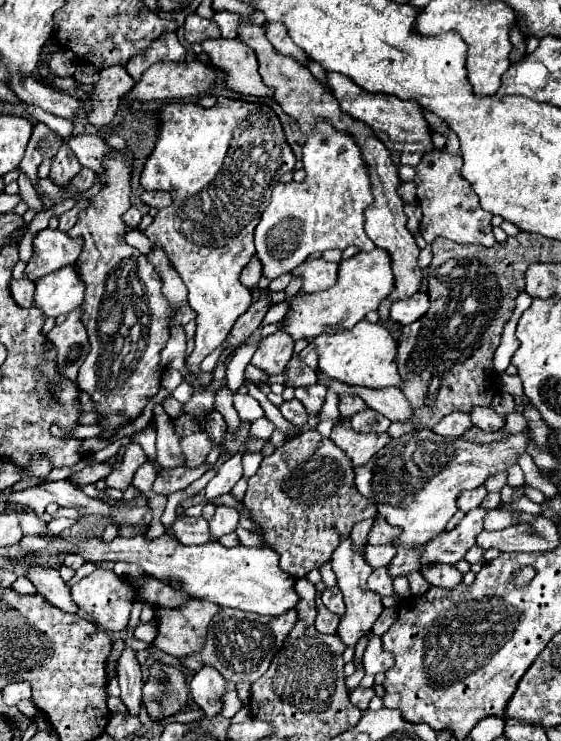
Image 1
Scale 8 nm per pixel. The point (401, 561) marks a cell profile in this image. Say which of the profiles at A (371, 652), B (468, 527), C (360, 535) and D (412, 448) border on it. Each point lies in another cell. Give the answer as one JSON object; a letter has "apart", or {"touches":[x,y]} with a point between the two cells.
{"A":"apart","B":{"touches":[420,555]},"C":"apart","D":{"touches":[410,547]}}

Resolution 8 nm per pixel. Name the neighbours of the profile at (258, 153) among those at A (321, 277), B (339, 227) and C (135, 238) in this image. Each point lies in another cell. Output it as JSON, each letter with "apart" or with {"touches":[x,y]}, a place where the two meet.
{"A":"apart","B":{"touches":[260,219]},"C":{"touches":[147,237]}}

